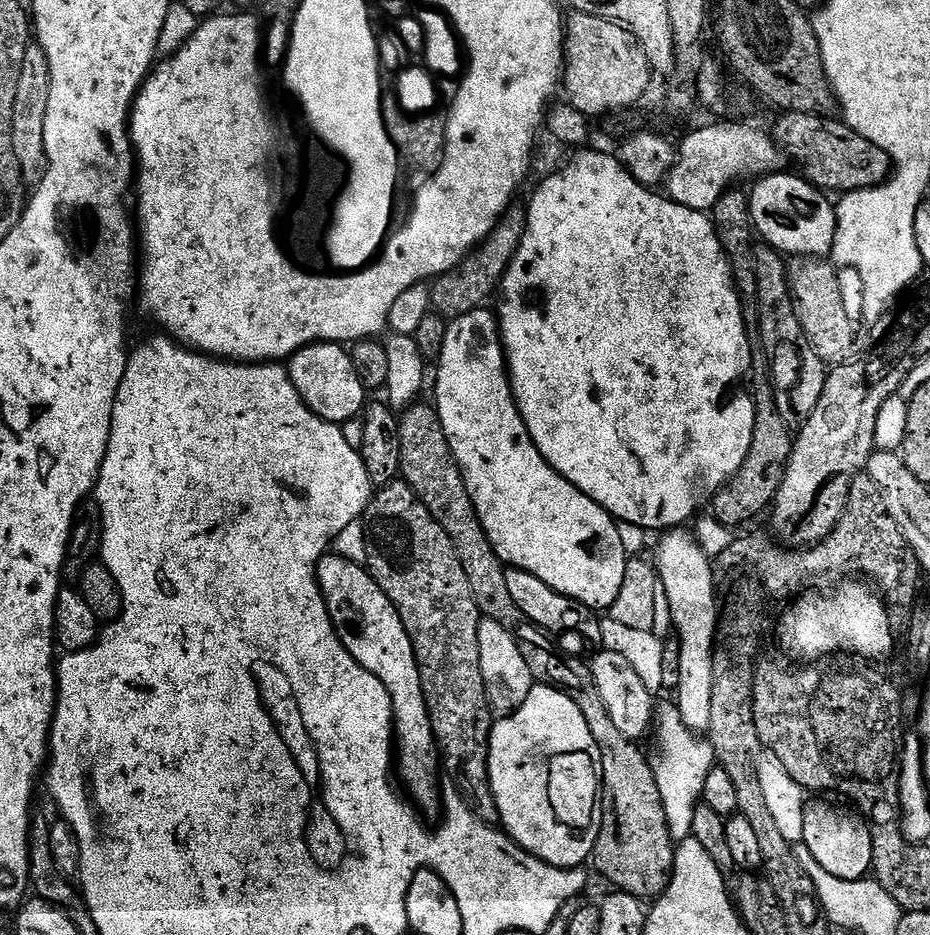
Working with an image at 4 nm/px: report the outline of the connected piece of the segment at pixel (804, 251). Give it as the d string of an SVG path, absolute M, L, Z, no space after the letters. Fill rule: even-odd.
M781 170L759 177L751 185L752 193L747 193L748 219L752 221L755 235L759 239L761 236L767 247L792 258L827 257L836 236L833 201L828 201L831 199L821 189L813 187L803 177L787 176L786 172Z

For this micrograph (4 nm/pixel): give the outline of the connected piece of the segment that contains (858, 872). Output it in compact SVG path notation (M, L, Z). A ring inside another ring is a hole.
M824 798L809 799L804 805L802 818L802 843L810 850L814 862L822 866L829 874L834 874L836 880L863 880L872 872L872 830L869 821L855 811L847 812L836 804L827 804Z

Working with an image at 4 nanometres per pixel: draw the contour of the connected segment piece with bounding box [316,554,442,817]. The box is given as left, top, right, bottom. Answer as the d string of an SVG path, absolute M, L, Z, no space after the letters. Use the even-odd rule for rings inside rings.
M326 554L322 557L320 565L316 567L316 581L320 583L326 610L330 614L332 625L342 646L346 646L348 653L362 667L370 670L370 674L374 674L374 678L378 678L378 682L382 682L390 694L394 721L394 748L398 753L399 783L401 780L408 787L407 795L410 797L411 803L425 817L439 817L442 812L442 783L440 784L439 778L436 777L436 771L441 771L442 756L438 751L438 741L432 729L432 718L428 713L426 694L422 690L422 678L418 670L414 646L410 642L410 634L406 634L406 626L402 626L402 618L398 614L394 602L390 602L390 598L386 598L382 586L378 586L378 582L374 582L374 578L365 565L355 564L335 554Z

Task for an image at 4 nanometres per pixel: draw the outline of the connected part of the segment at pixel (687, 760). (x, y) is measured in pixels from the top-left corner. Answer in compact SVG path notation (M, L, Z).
M675 703L659 705L654 716L654 732L660 735L660 761L655 761L656 781L658 782L658 792L662 794L662 806L666 810L666 822L672 835L673 841L679 842L692 835L692 822L694 820L694 810L697 804L701 803L706 786L706 778L712 768L717 767L716 755L709 746L707 739L703 735L697 734L682 722L682 714Z

